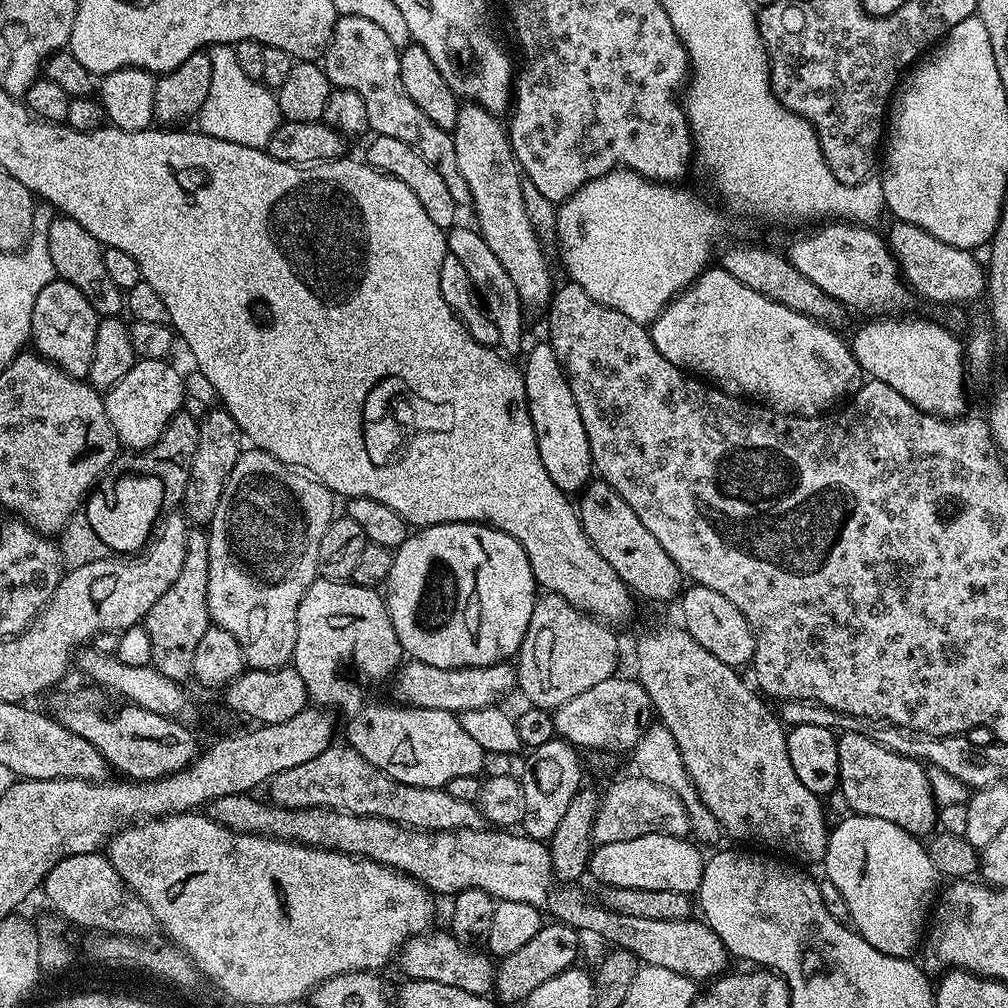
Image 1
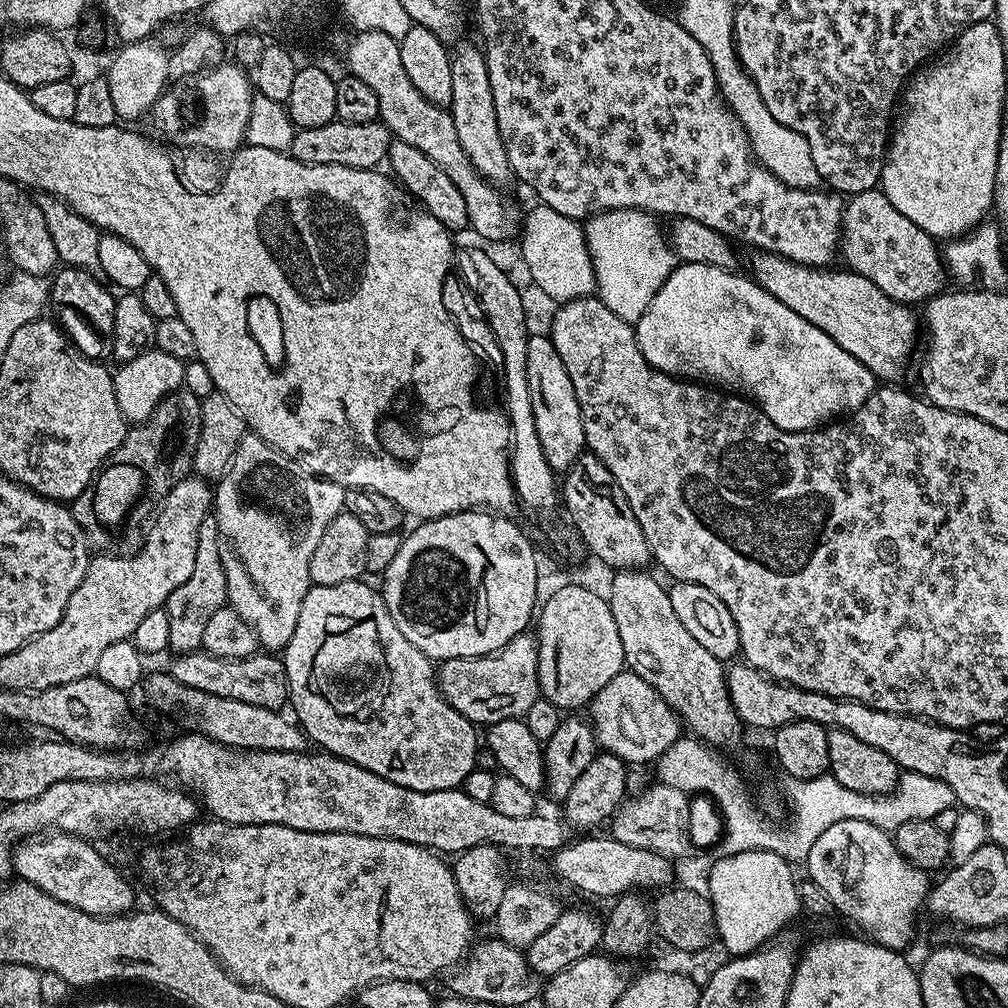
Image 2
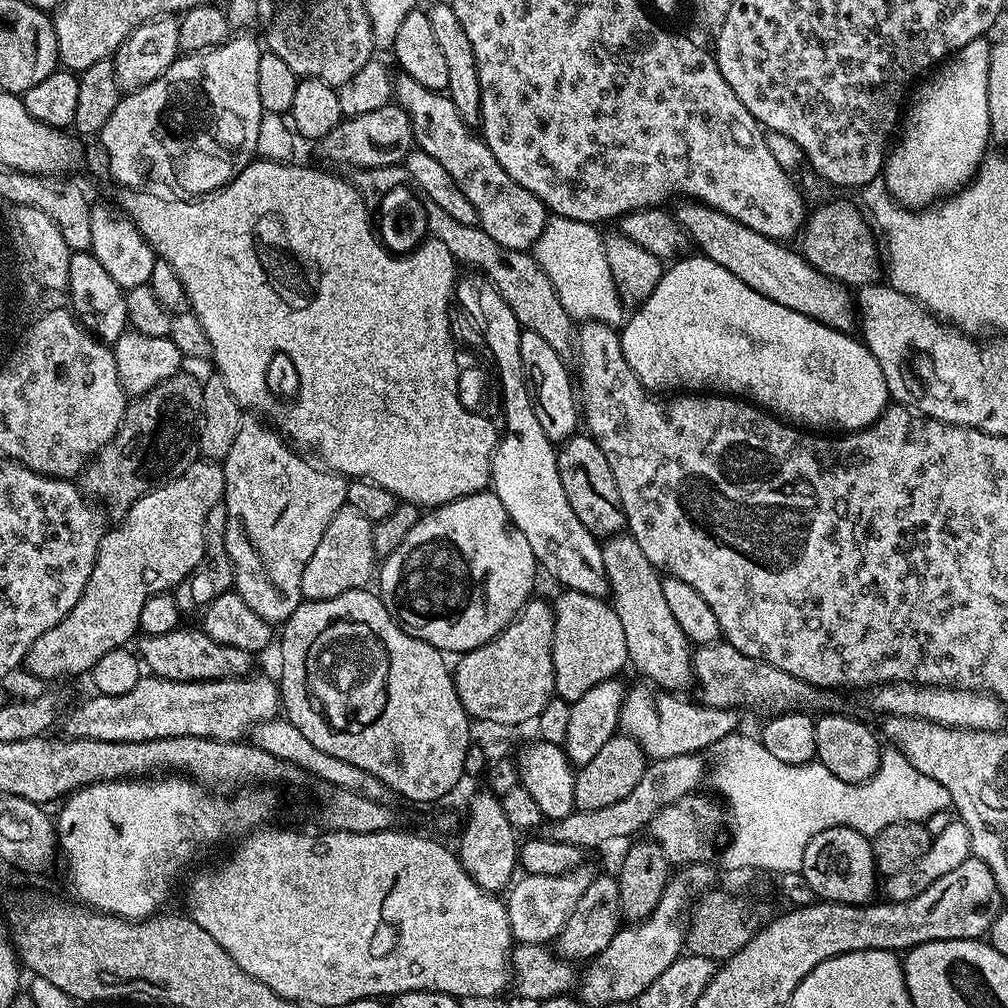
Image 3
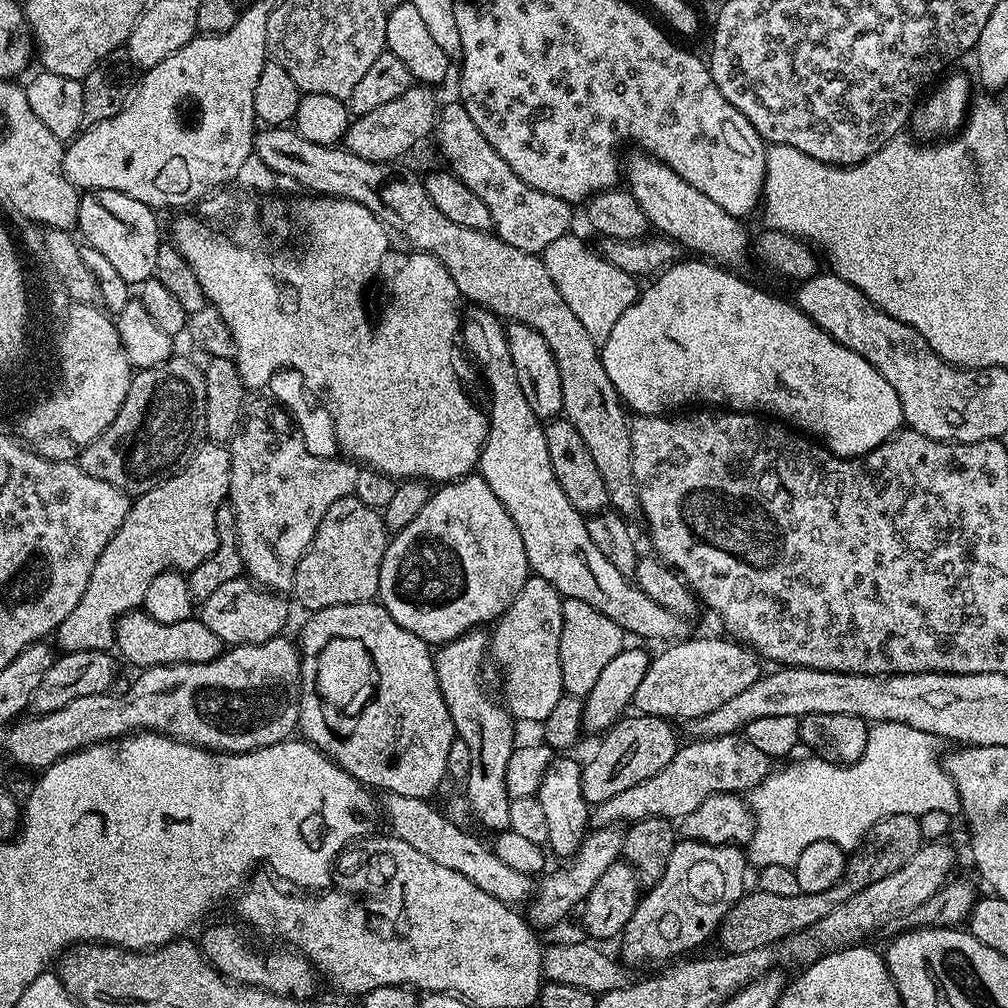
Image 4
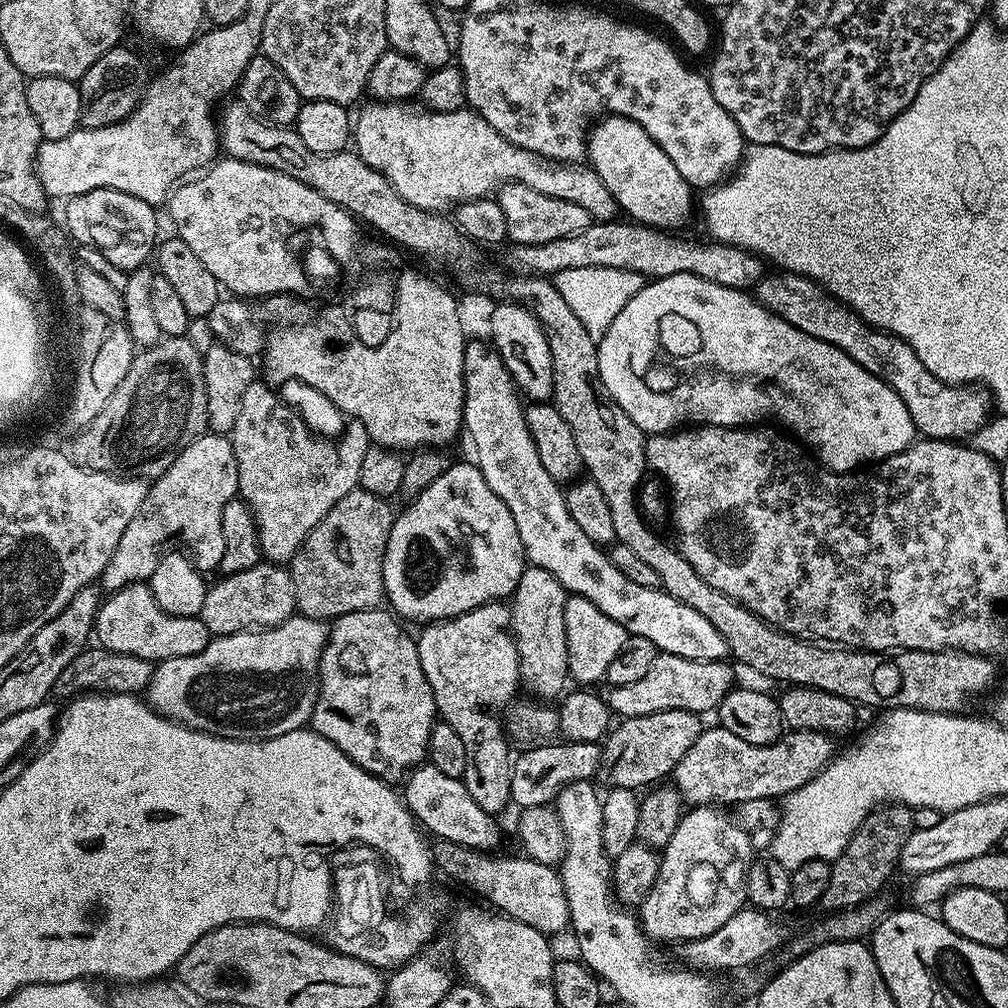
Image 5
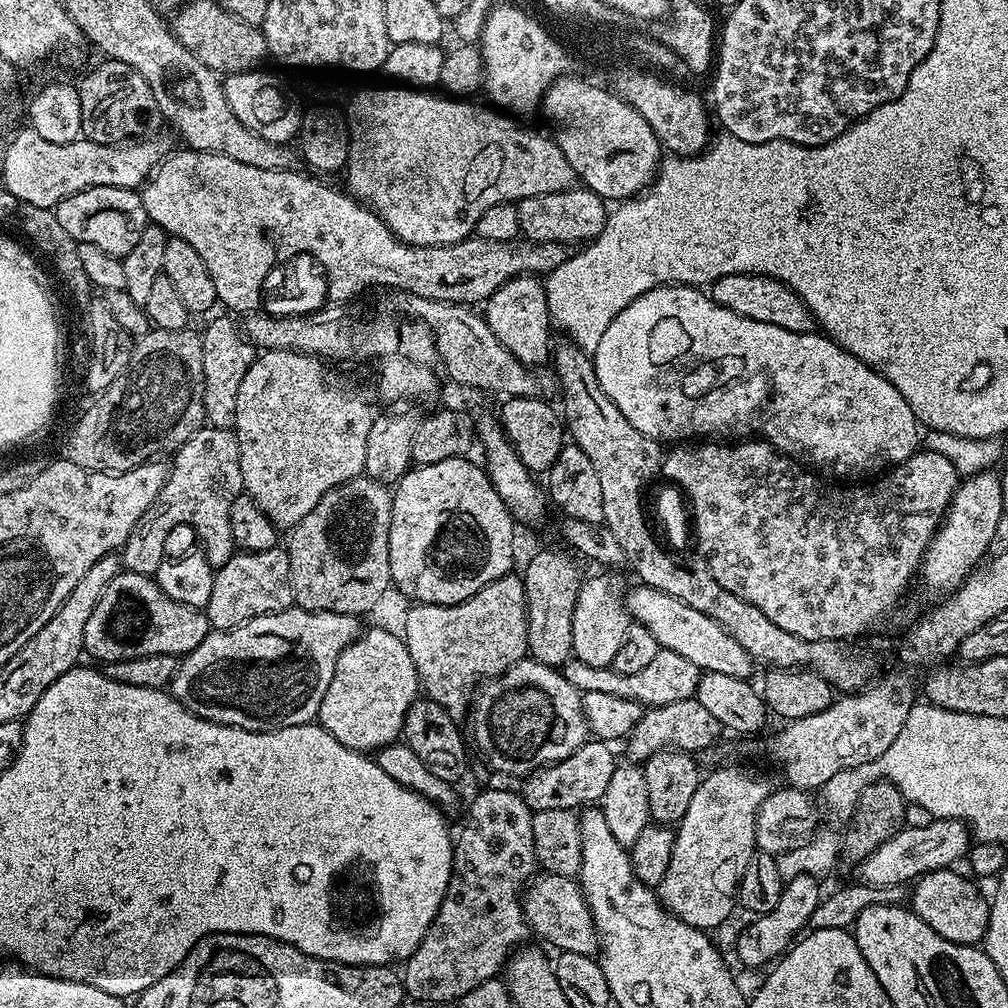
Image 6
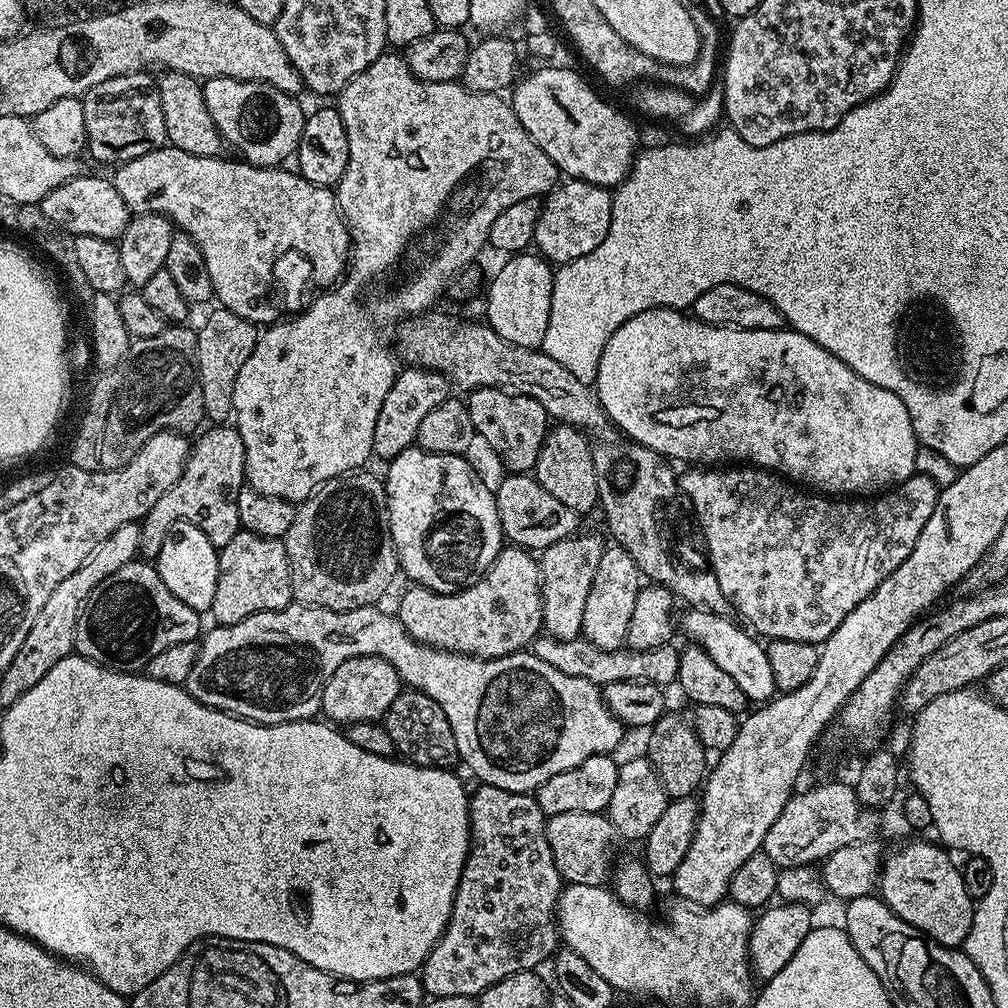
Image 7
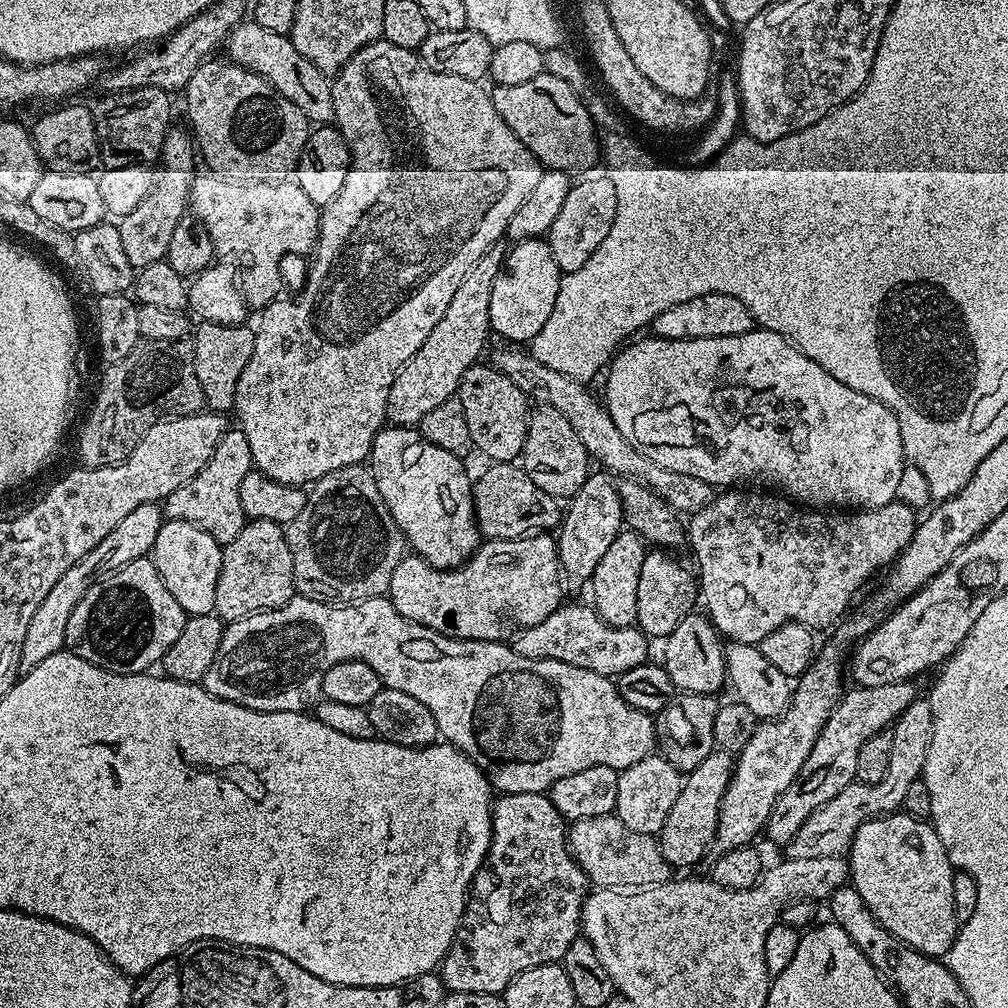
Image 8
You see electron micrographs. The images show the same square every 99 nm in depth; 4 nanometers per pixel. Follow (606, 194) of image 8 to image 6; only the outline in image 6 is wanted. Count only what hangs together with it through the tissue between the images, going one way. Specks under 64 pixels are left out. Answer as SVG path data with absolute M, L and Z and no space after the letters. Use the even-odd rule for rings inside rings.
M573 186L564 192L546 194L531 200L521 200L516 204L518 220L523 239L534 242L556 242L569 246L584 246L602 234L608 220L609 205L589 188Z

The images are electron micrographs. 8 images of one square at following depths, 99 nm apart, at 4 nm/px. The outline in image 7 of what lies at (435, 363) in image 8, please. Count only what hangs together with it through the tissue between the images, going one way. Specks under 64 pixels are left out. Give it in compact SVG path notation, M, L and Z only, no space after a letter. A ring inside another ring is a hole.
M408 366L397 371L394 386L390 386L390 394L386 394L382 410L378 410L378 422L374 425L373 457L381 456L381 461L387 462L402 454L402 450L413 447L422 418L426 418L426 414L430 414L434 406L449 399L448 388L450 389L449 380L440 372L433 372L431 368Z

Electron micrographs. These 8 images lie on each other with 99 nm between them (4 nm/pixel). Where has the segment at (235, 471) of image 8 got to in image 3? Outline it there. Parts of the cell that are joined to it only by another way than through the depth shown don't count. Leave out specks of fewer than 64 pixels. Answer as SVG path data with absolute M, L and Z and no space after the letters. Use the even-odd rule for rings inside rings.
M197 458L178 478L167 480L157 488L151 488L138 502L128 507L128 513L119 521L116 528L109 527L100 539L100 549L94 562L94 570L90 570L90 578L84 587L84 593L78 602L26 654L23 667L28 668L32 676L40 680L60 680L63 676L80 676L91 673L92 668L104 654L115 648L125 647L132 635L137 635L140 627L142 606L146 606L146 598L159 592L172 592L183 580L195 572L202 562L204 553L204 523L210 509L224 499L224 465L207 458Z

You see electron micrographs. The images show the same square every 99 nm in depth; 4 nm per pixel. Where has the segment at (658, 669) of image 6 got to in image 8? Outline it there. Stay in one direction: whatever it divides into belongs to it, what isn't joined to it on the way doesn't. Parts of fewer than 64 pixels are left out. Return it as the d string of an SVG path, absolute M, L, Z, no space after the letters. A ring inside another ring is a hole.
M561 603L560 607L554 610L554 614L538 622L538 626L520 629L514 637L516 652L535 660L566 662L570 666L578 666L582 670L590 670L594 674L609 678L620 676L626 670L634 670L634 666L649 663L649 637L635 626L610 626L596 613L595 608L584 604Z

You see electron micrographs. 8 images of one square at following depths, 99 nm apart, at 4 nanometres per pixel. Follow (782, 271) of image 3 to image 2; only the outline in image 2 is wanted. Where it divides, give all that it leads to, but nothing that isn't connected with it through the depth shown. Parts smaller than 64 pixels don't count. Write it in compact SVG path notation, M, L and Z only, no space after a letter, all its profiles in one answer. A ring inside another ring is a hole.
M756 250L751 254L753 255L751 279L761 284L770 294L774 294L774 298L778 298L782 306L790 306L794 314L806 318L810 326L818 326L822 334L830 334L830 338L834 338L834 342L838 342L838 346L842 346L846 354L858 358L858 362L862 362L862 366L866 366L866 370L870 370L877 381L899 381L896 379L903 374L904 367L907 366L908 359L911 358L912 351L916 348L918 316L917 313L916 316L912 313L915 311L911 307L899 304L897 300L891 300L889 296L882 294L882 290L878 290L878 286L874 286L874 282L870 282L870 278L862 278L857 272L851 270L832 272L831 267L811 268L805 264L782 258L773 252Z

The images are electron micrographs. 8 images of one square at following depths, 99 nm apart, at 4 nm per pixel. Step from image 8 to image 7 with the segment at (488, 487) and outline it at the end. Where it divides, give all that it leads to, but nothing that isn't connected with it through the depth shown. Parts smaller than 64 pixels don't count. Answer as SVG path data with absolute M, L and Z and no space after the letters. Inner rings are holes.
M508 474L500 485L495 485L498 522L509 545L525 550L543 550L577 535L581 531L581 513L570 510L570 506L558 502L554 494L542 490L532 474Z

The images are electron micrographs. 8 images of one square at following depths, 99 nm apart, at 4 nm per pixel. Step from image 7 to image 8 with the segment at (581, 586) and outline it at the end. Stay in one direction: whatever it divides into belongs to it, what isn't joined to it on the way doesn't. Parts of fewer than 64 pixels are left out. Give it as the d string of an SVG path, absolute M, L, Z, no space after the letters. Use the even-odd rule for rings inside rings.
M593 471L567 501L566 511L563 513L558 535L555 537L556 553L560 559L563 579L567 583L569 580L572 584L587 585L602 554L606 554L610 542L614 542L614 538L624 527L624 511L617 481L607 471Z

